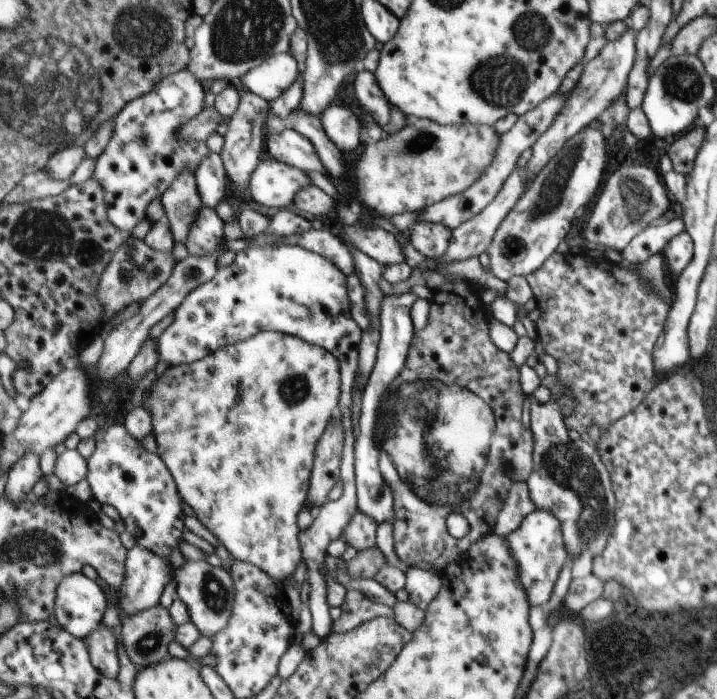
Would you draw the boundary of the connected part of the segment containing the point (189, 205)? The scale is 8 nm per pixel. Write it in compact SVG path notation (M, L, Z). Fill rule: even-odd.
M185 169L171 190L163 196L163 201L176 242L187 244L192 229L206 207L195 172Z

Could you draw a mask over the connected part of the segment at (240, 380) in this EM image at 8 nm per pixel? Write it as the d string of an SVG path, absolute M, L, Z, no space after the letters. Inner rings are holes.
M264 331L243 343L221 348L192 364L169 367L153 389L144 396L143 405L152 413L155 422L154 435L158 442L158 453L164 457L175 474L183 499L193 507L199 520L228 547L236 560L248 561L263 568L281 583L284 583L290 575L294 575L299 564L305 560L298 516L308 503L308 480L310 480L310 470L313 467L318 439L325 431L332 410L338 406L341 374L342 372L338 372L336 356L320 345L309 343L296 335Z

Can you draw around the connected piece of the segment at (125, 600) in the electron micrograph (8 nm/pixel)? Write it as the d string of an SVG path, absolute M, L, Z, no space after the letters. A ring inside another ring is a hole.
M136 546L129 551L127 575L121 588L121 608L129 615L160 606L162 594L176 576L167 561L155 552Z

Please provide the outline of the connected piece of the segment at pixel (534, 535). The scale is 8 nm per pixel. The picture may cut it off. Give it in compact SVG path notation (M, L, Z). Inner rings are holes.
M538 508L522 520L520 526L511 532L507 537L508 548L511 555L518 564L519 581L522 583L527 600L531 606L543 605L548 602L552 588L558 580L560 570L566 562L566 545L563 543L563 531L559 518L550 511L543 511Z

